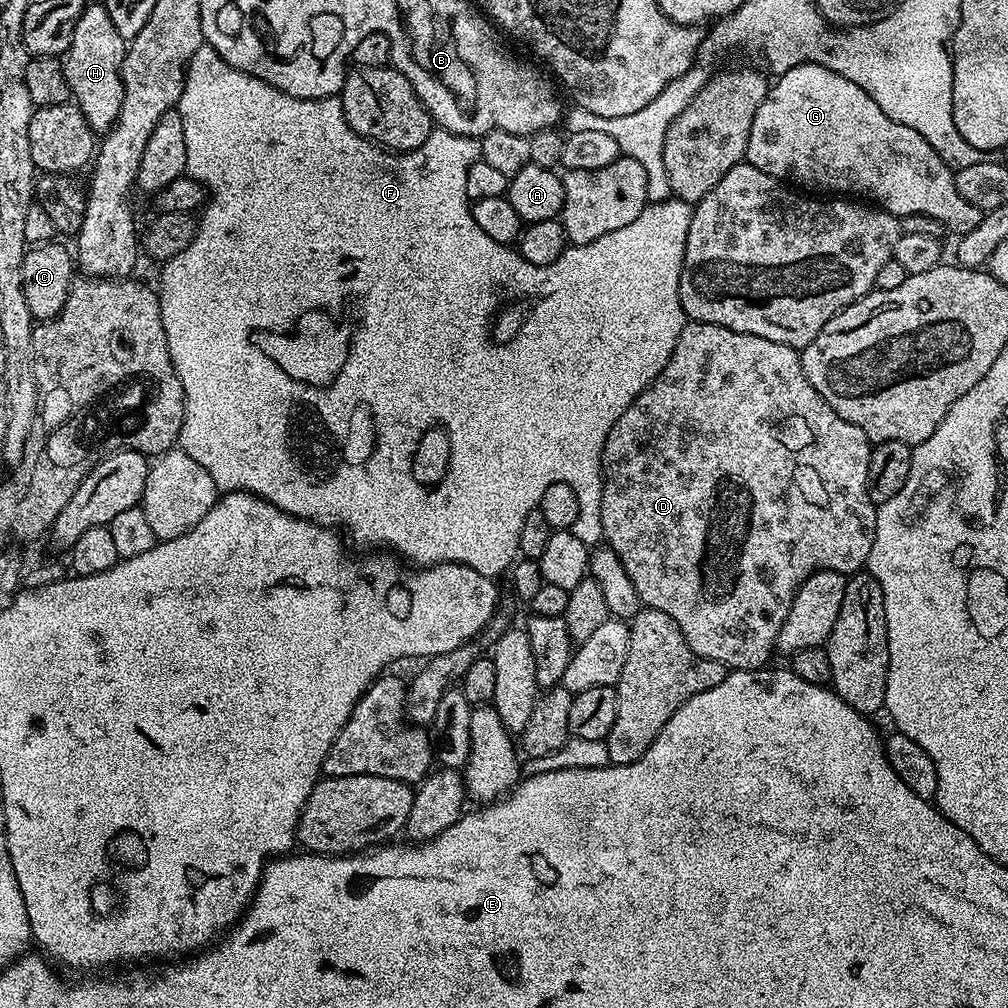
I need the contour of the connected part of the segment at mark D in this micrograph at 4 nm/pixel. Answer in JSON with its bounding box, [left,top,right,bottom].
[600,322,877,672]

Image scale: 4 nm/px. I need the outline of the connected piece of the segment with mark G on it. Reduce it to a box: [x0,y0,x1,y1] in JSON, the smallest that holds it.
[746,62,984,234]

